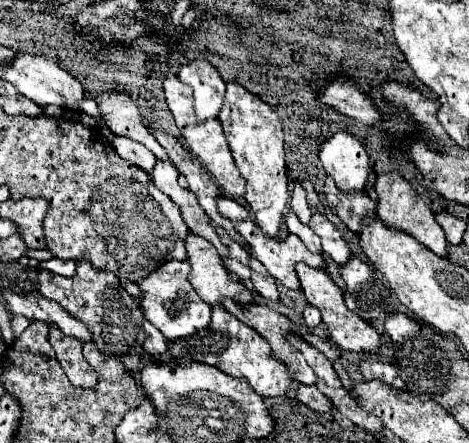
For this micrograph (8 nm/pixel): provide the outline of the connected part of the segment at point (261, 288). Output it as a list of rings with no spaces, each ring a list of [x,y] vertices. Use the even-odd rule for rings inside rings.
[[[250,257],[248,265],[250,265],[250,271],[252,271],[250,279],[252,279],[252,283],[254,283],[254,291],[258,291],[258,293],[260,293],[264,299],[268,299],[268,301],[278,301],[276,281],[274,281],[274,277],[270,277],[270,275],[266,273],[266,267],[264,267],[258,259],[254,259],[254,257]]]

